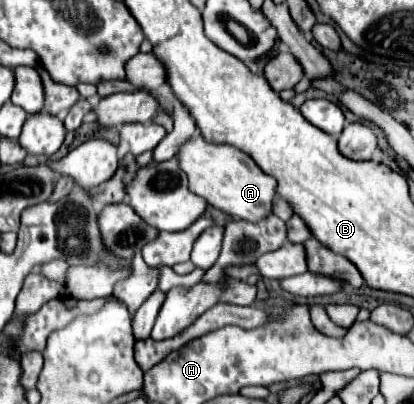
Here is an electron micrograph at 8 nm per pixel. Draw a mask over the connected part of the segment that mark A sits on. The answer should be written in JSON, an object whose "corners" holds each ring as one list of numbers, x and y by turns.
{"corners":[[194,134,176,150,178,166,188,176,190,192,204,198,210,206,230,214,238,220,256,222,270,216,270,204,276,196,276,180,264,174,248,154,234,150,228,144,214,144,204,140,200,134]]}

